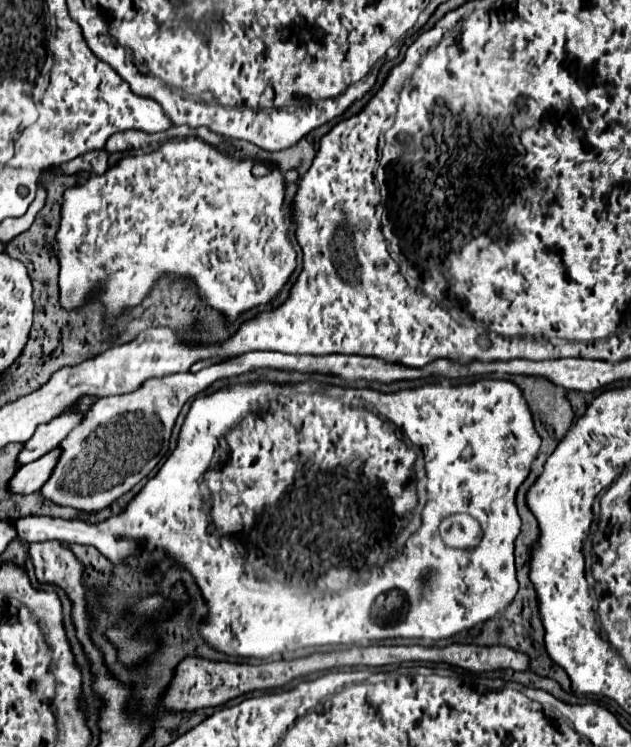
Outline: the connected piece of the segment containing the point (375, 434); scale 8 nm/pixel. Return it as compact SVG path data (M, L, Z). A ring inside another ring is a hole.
M257 379L257 381L251 381L251 383L243 383L243 385L229 385L229 387L223 387L223 389L215 391L215 393L211 393L211 395L197 397L191 403L191 409L189 409L189 413L185 417L185 423L181 427L175 451L167 457L167 461L161 465L157 475L147 481L147 485L129 501L129 505L119 515L109 517L109 519L105 519L103 523L97 523L97 525L81 525L79 519L65 521L65 519L55 519L55 517L23 517L23 519L15 519L15 529L17 529L19 539L27 541L27 543L31 543L31 541L51 541L51 539L65 541L65 543L93 541L93 547L97 547L113 565L123 565L123 563L127 563L129 557L141 555L143 547L145 547L145 551L161 551L163 553L163 561L167 565L179 565L185 571L189 571L191 577L195 579L195 583L197 583L197 587L201 591L201 597L203 597L203 601L207 605L207 613L197 623L197 631L203 637L203 641L211 645L211 649L215 649L219 653L225 653L225 655L269 659L273 655L279 655L279 653L285 653L285 651L303 649L303 647L322 648L326 645L341 645L341 649L348 649L353 646L364 647L370 642L395 639L395 637L439 641L439 639L447 639L447 637L463 631L463 629L471 629L477 623L483 623L483 621L495 617L499 611L509 607L511 601L515 599L515 595L519 591L519 581L517 581L515 563L513 563L513 541L519 535L519 527L521 527L521 519L519 519L519 513L517 513L517 507L515 507L515 493L517 493L519 485L525 481L525 477L529 475L529 465L535 459L535 455L539 451L539 445L541 445L541 437L535 431L533 415L531 415L531 409L527 405L521 389L513 381L505 381L505 379L477 379L477 381L465 383L465 385L455 385L453 381L443 379L426 383L421 387L415 387L415 389L401 389L401 391L395 391L395 393L381 393L381 391L367 389L367 387L365 389L355 389L355 387L337 387L337 385L324 385L316 382L301 382L279 386L263 379ZM341 401L347 407L357 407L359 403L365 403L367 407L375 409L383 419L391 421L397 429L403 429L405 439L409 439L409 441L413 441L413 445L421 447L421 453L423 453L423 459L425 459L425 469L427 469L429 501L421 511L423 525L409 537L405 553L397 555L395 559L385 555L385 547L381 547L381 539L385 537L385 541L391 541L395 533L401 533L409 525L409 521L413 517L413 511L415 511L415 507L419 503L417 491L415 491L415 481L413 481L413 477L417 477L415 467L413 467L415 461L417 461L417 451L411 447L409 441L403 439L401 433L397 433L397 429L393 429L393 425L385 425L385 421L381 421L381 417L377 417L377 413L365 409L363 405L359 405L359 409L345 409L345 405ZM215 451L221 453L221 461L215 461L215 457L217 457ZM207 467L209 467L209 477L203 477ZM200 483L203 483L202 493L195 493L195 485ZM453 513L467 513L467 515L471 515L471 517L475 517L479 521L483 537L481 537L477 547L461 551L461 549L451 549L451 547L443 545L441 535L439 535L439 523L445 517L453 515ZM207 515L211 517L218 534L223 536L219 536L212 529L211 521L209 521ZM257 539L263 539L263 541L259 541L259 563L245 563L245 555L241 555L241 547L237 545L237 541L241 541L241 545L245 545L243 541L247 541L247 545L251 547L251 541L255 543ZM329 565L341 565L341 575L339 575L339 583L337 585L327 583Z

